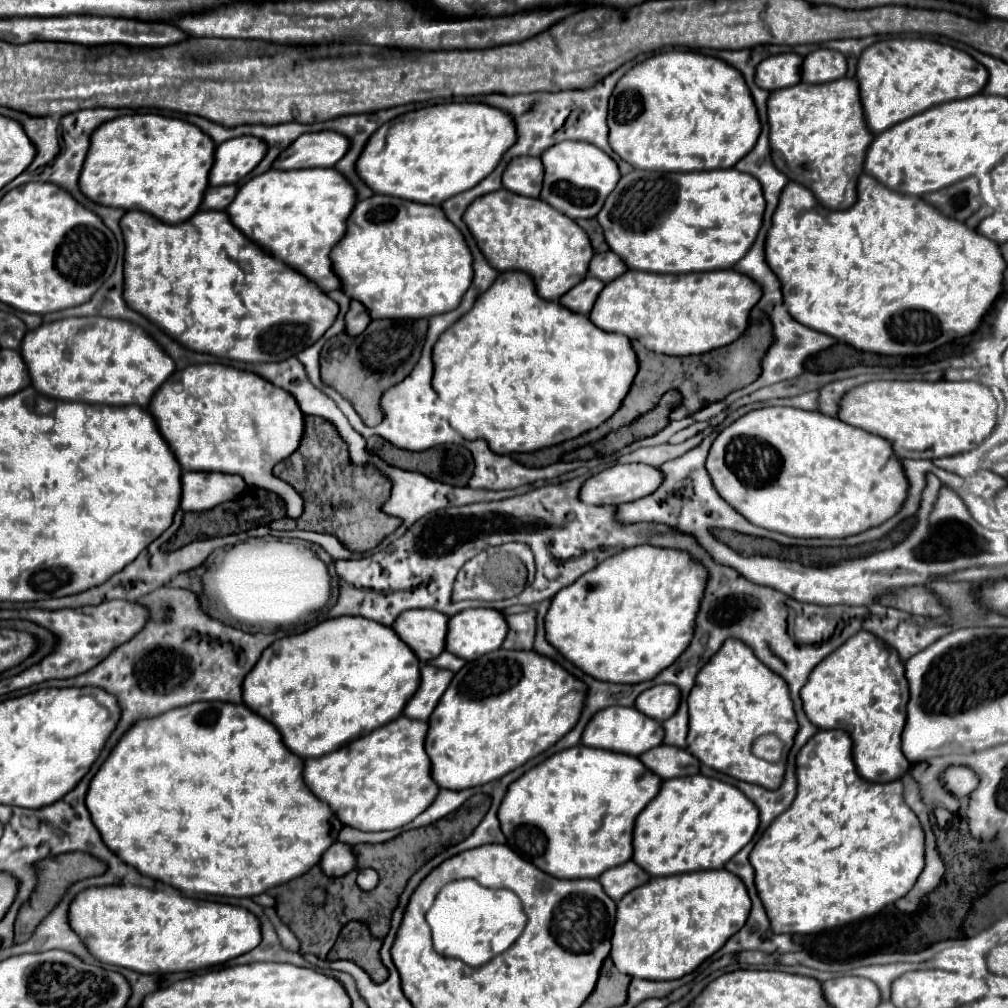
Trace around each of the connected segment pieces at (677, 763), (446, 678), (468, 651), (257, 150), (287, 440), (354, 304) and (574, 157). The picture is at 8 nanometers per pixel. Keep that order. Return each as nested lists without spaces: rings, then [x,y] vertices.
[[[659,745],[657,749],[649,749],[649,753],[643,753],[639,759],[661,779],[699,773],[699,761],[687,749],[671,745]]]
[[[431,665],[421,667],[421,683],[417,693],[409,699],[409,703],[403,709],[403,715],[417,721],[427,721],[433,713],[439,697],[445,693],[453,673],[447,669],[437,669]]]
[[[465,609],[449,617],[445,651],[473,661],[501,647],[507,635],[503,613],[495,609]]]
[[[257,137],[229,139],[215,149],[215,161],[209,171],[209,185],[229,185],[243,179],[265,155],[265,145]]]
[[[191,365],[183,371],[173,373],[161,389],[157,389],[153,401],[147,407],[153,413],[159,433],[175,453],[175,459],[185,471],[219,471],[219,473],[237,473],[245,479],[247,485],[263,487],[277,493],[285,505],[287,515],[297,519],[303,511],[303,499],[295,493],[285,481],[275,479],[271,469],[275,463],[289,457],[297,443],[301,441],[303,433],[303,413],[299,411],[297,403],[289,393],[269,385],[269,381],[259,379],[255,373],[239,371],[229,365]]]
[[[351,301],[351,307],[349,307],[347,315],[345,315],[345,333],[351,335],[351,337],[357,335],[369,325],[369,321],[371,319],[369,319],[367,309],[359,301]]]
[[[561,141],[551,145],[541,155],[541,163],[545,175],[539,197],[571,219],[595,217],[621,177],[617,163],[607,153],[601,153],[601,149],[585,141]]]

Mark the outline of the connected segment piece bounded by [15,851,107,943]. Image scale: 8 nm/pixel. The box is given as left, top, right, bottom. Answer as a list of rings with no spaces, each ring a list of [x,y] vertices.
[[[63,853],[63,855],[53,855],[53,857],[47,857],[47,859],[41,859],[37,861],[35,865],[35,873],[37,873],[37,887],[33,891],[33,899],[27,899],[21,909],[19,909],[19,915],[15,919],[15,943],[23,943],[31,937],[31,933],[35,931],[35,927],[39,925],[39,921],[49,913],[49,909],[53,909],[53,905],[63,897],[63,893],[67,891],[67,887],[75,881],[81,881],[81,879],[87,879],[87,877],[93,877],[93,875],[101,875],[105,871],[105,863],[101,863],[99,859],[95,859],[93,855],[89,853]]]

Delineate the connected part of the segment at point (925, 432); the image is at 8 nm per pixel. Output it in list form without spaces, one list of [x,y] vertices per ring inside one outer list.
[[[871,381],[847,391],[839,403],[839,419],[867,433],[887,439],[901,459],[937,459],[975,449],[995,427],[997,403],[977,381]]]

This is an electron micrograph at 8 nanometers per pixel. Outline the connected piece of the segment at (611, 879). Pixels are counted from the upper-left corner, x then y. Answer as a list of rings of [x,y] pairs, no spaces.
[[[627,861],[623,865],[607,869],[599,877],[599,883],[603,885],[605,893],[613,901],[619,901],[625,893],[629,893],[631,889],[635,889],[647,881],[649,881],[649,873],[645,873],[635,861]]]

